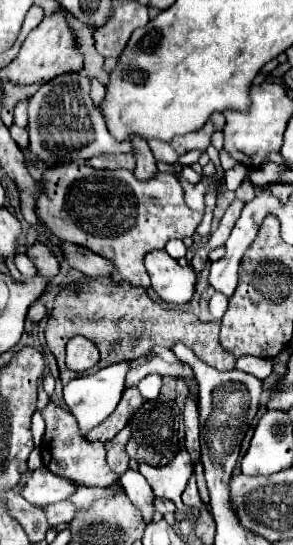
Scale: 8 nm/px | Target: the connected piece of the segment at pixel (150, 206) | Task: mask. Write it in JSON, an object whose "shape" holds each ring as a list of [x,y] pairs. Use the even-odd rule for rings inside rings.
{"shape":[[[87,163],[55,165],[53,181],[47,179],[47,191],[39,197],[35,211],[61,241],[77,243],[111,259],[117,265],[113,281],[129,281],[145,289],[151,283],[143,265],[145,253],[163,249],[169,239],[191,237],[203,219],[201,211],[187,207],[183,187],[173,173],[157,173],[141,181],[133,171],[97,171]]]}

